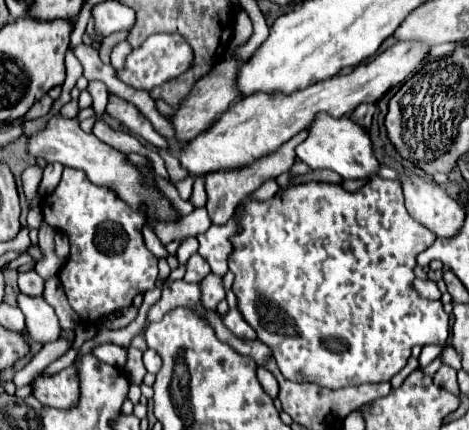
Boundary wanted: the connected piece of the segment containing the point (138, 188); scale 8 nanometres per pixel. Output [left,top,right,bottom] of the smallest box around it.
[27,113,179,221]

